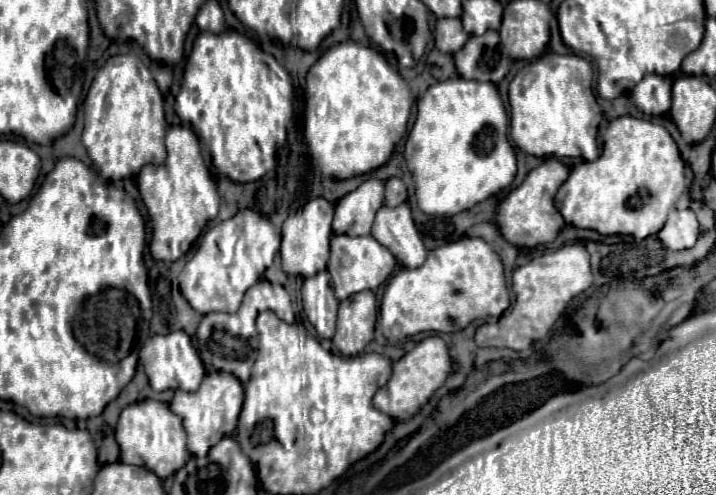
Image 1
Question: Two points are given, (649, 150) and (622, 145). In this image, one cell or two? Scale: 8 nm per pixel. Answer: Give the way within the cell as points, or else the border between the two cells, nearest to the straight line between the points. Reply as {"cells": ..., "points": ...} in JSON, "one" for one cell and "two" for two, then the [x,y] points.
{"cells":"one","points":[[652,139]]}

